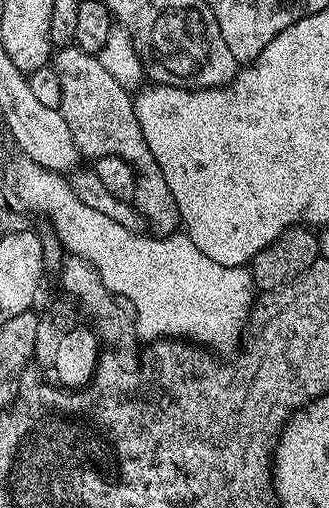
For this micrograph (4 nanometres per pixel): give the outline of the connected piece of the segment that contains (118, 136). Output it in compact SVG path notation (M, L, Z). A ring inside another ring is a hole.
M77 45L62 46L52 55L52 69L56 70L61 80L60 111L71 128L73 143L77 146L78 155L85 154L90 160L103 156L119 156L133 166L137 174L137 187L132 203L140 212L142 219L150 226L150 231L161 236L168 236L182 225L179 216L179 204L167 188L163 168L155 160L153 150L143 136L143 128L135 116L133 98L130 91L123 89L119 80L103 68L100 57L83 52Z

